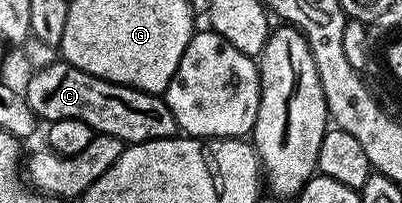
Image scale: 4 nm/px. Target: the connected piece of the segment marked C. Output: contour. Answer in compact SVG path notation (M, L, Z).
M62 60L55 61L49 67L34 71L31 76L27 86L25 85L27 103L29 108L33 108L36 119L43 121L44 118L44 123L50 124L57 120L81 120L85 124L89 124L89 128L96 134L108 134L121 140L124 144L176 137L177 127L173 120L173 112L169 112L166 101L160 95L98 78Z

